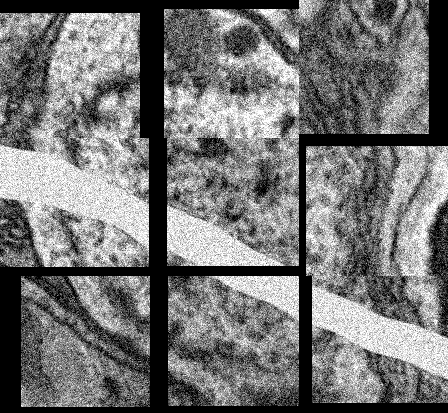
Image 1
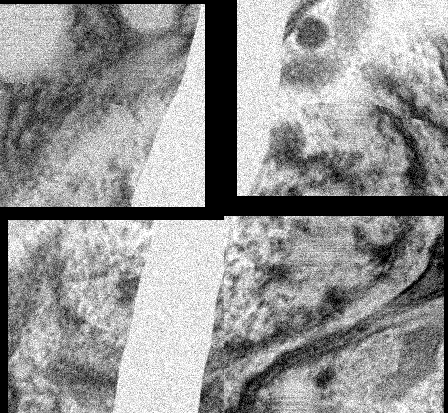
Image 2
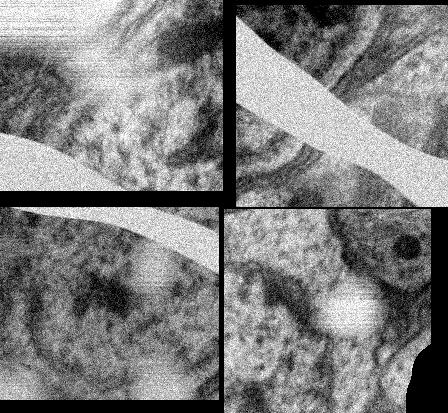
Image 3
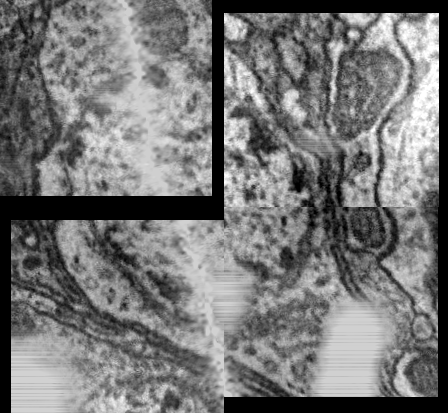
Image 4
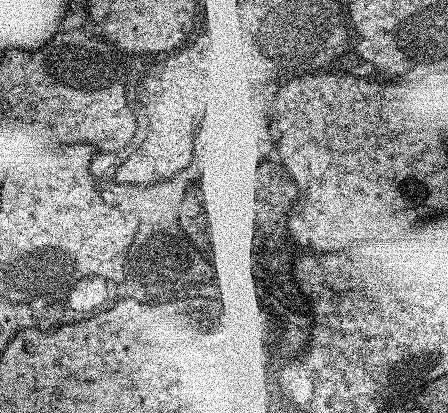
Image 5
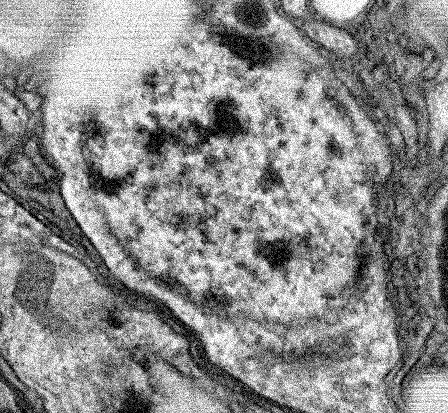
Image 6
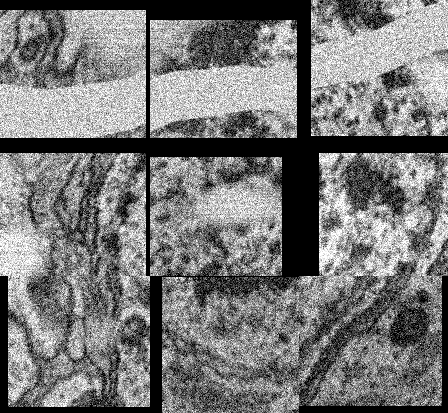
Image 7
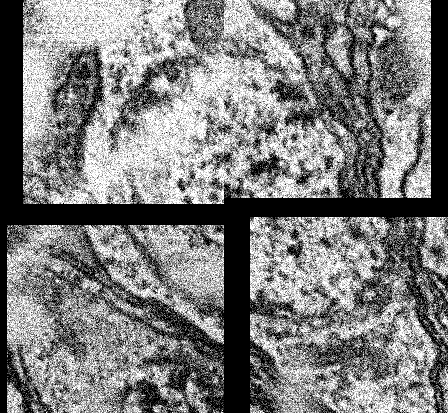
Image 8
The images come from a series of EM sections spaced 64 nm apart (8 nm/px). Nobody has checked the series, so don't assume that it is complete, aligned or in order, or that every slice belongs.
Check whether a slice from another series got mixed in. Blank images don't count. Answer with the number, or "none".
5

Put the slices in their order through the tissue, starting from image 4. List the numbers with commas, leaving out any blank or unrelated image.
4, 8, 1, 2, 6, 3, 7

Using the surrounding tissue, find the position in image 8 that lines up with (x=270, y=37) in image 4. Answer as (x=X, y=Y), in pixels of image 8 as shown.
(x=309, y=14)

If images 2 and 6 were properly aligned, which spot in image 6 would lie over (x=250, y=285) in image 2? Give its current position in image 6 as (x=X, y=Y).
(x=217, y=236)

